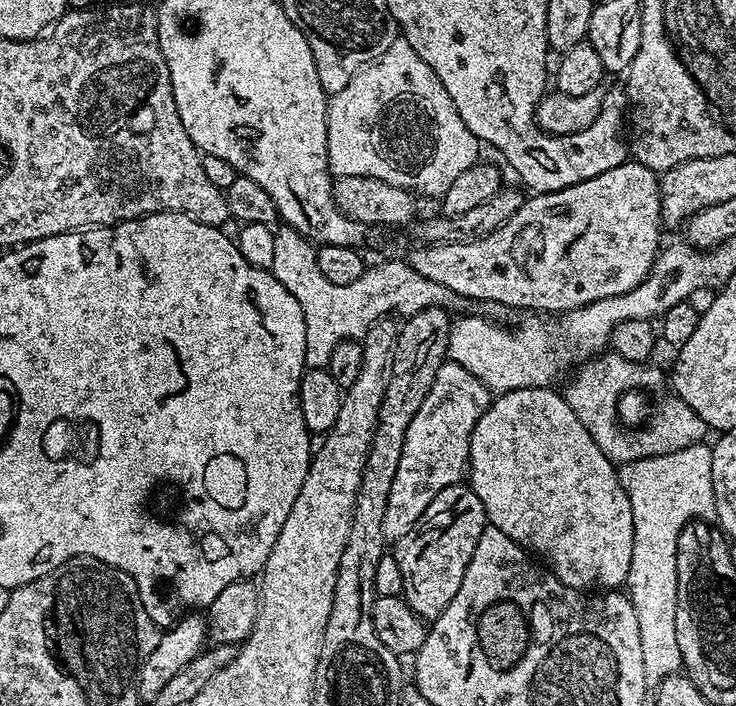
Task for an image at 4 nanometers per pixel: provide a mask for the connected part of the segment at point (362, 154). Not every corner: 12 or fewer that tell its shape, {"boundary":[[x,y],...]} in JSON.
{"boundary":[[406,38],[331,93],[333,177],[440,198],[481,159]]}

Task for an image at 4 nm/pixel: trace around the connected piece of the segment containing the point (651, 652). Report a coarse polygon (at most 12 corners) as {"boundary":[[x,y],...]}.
{"boundary":[[711,447],[618,468],[644,678],[682,668],[678,536],[715,521]]}

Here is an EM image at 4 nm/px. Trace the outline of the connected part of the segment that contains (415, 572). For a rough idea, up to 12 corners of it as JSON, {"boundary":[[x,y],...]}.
{"boundary":[[446,486],[395,541],[404,601],[425,622],[454,602],[488,515]]}

